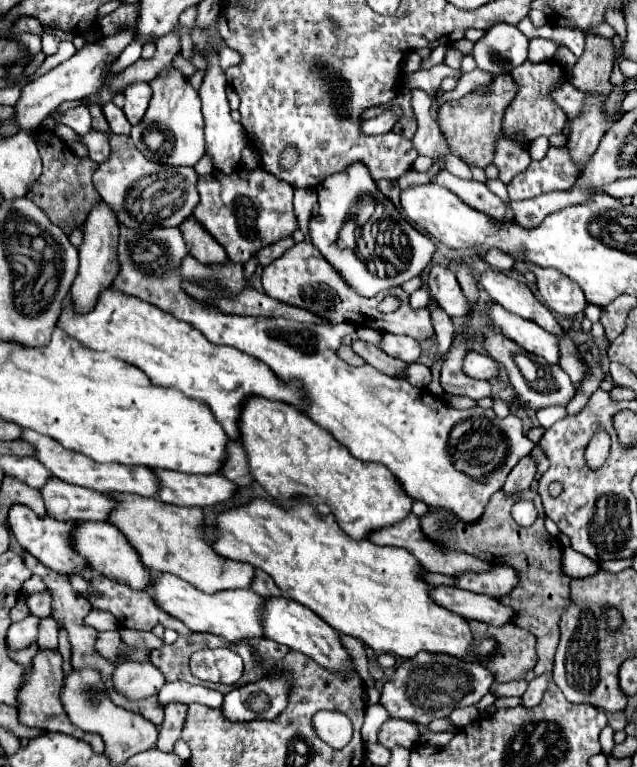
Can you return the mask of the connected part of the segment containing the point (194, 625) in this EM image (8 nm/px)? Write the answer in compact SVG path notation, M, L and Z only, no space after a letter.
M159 572L159 574L151 576L151 582L145 590L151 592L153 602L159 608L163 608L173 618L181 620L193 632L211 632L211 634L223 636L229 642L239 642L243 638L263 636L263 628L259 622L259 612L261 612L263 600L251 588L247 588L247 590L221 590L215 594L205 594L205 592L199 592L195 586L187 584L185 580L179 580L173 574Z

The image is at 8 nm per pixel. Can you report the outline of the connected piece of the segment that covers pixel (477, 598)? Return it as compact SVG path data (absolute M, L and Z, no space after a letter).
M435 586L429 594L435 600L435 604L467 620L479 620L491 626L511 622L511 608L503 608L495 598L487 598L469 590L459 590L455 586Z

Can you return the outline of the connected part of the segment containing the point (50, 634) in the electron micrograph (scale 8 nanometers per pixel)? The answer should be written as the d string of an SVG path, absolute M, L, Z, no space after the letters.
M41 620L39 650L57 650L57 622L55 620Z

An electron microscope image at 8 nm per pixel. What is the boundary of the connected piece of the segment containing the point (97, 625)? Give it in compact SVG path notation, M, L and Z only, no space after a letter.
M91 610L85 618L85 624L95 628L95 630L117 630L117 620L115 616L111 616L111 612L103 612L103 610Z

